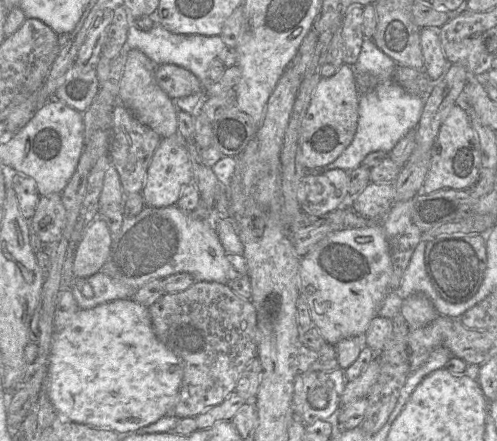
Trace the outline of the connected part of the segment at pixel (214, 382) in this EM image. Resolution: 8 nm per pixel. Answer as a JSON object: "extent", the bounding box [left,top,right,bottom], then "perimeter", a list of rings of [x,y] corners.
{"extent":[148,281,258,417],"perimeter":[[[200,281],[184,291],[165,293],[148,310],[156,337],[178,357],[183,367],[177,402],[167,415],[196,417],[235,391],[242,371],[258,355],[257,314],[251,300],[239,297],[226,283]]]}

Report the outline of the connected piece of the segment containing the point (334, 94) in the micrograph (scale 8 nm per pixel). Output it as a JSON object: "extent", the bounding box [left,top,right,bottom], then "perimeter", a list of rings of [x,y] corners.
{"extent":[300,64,360,168],"perimeter":[[[343,64],[340,69],[331,77],[319,81],[309,105],[309,108],[302,121],[300,134],[301,164],[304,168],[322,168],[334,162],[344,150],[351,144],[358,127],[360,94],[356,81],[355,69]]]}

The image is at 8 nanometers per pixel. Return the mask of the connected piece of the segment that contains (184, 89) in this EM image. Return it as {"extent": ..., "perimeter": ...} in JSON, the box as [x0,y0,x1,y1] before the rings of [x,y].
{"extent":[155,64,203,99],"perimeter":[[[175,64],[157,65],[155,80],[171,99],[178,99],[203,91],[202,84],[193,73]]]}

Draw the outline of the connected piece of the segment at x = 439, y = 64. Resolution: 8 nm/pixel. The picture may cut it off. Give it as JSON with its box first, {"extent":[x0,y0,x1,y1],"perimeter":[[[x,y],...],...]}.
{"extent":[420,28,451,80],"perimeter":[[[422,28],[420,31],[424,71],[432,80],[441,78],[451,65],[445,57],[439,29]]]}

